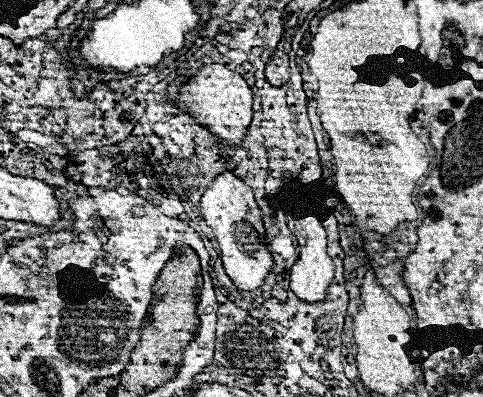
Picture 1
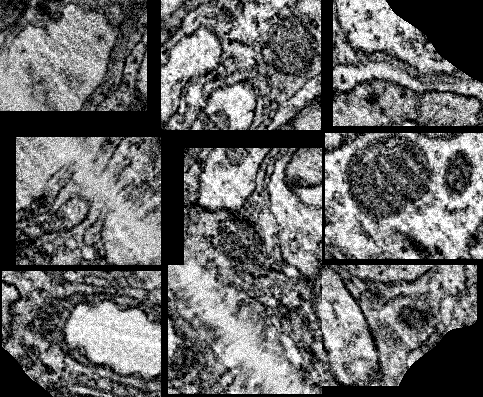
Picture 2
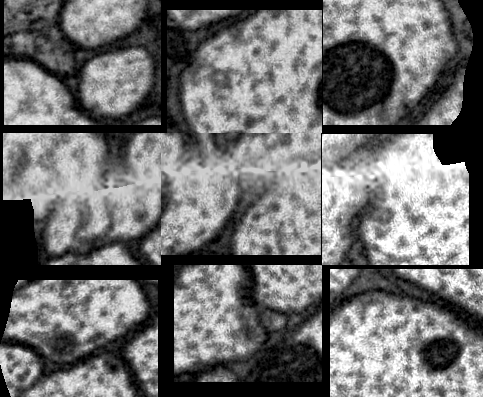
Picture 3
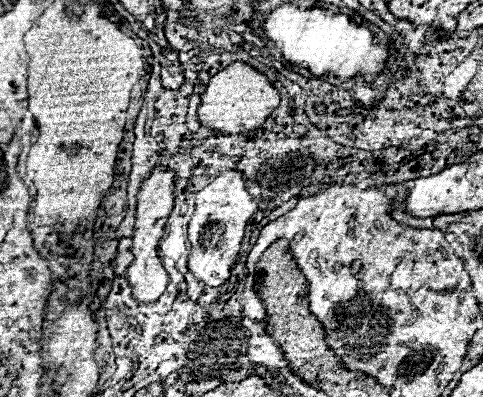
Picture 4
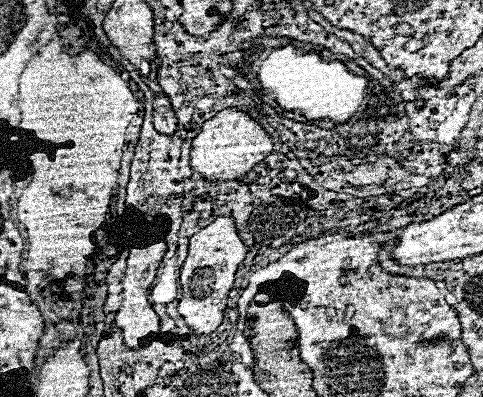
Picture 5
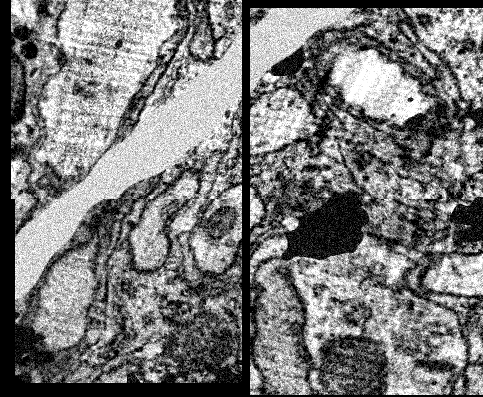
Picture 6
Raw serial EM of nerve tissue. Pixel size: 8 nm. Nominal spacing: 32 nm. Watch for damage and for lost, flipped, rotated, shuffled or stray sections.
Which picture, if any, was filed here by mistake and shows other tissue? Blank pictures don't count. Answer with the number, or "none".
3

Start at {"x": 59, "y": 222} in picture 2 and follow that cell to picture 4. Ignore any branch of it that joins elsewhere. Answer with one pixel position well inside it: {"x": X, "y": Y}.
{"x": 172, "y": 72}

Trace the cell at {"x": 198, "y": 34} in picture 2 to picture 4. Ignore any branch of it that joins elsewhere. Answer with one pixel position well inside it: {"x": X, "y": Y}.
{"x": 155, "y": 199}

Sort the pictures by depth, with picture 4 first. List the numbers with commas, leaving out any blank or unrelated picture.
4, 5, 6, 1, 2

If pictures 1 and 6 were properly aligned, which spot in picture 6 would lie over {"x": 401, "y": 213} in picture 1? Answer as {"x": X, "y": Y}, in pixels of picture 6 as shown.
{"x": 51, "y": 158}

